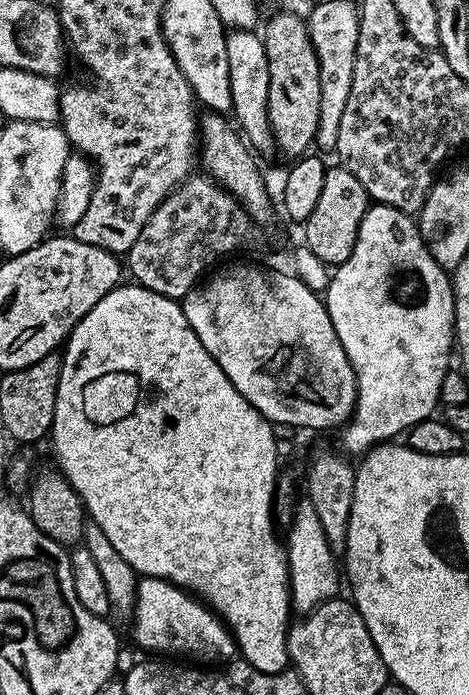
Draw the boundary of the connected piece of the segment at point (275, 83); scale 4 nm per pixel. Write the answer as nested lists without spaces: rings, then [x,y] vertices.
[[[280,12],[262,28],[266,62],[270,62],[270,102],[268,117],[276,148],[291,158],[299,158],[313,147],[318,130],[318,102],[322,102],[322,82],[318,82],[318,58],[303,15]]]

